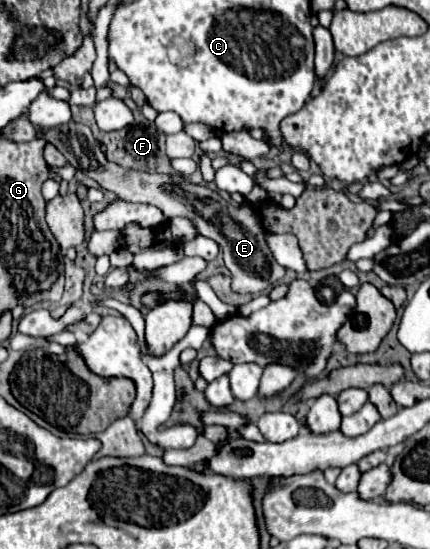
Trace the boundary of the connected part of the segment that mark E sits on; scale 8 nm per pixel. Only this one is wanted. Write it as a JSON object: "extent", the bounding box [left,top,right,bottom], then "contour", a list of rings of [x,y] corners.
{"extent":[47,123,285,293],"contour":[[[67,123],[59,127],[47,129],[47,141],[51,141],[67,159],[69,165],[83,171],[87,177],[95,179],[103,189],[115,193],[117,197],[133,203],[149,203],[159,207],[167,219],[183,217],[189,219],[197,231],[197,235],[213,239],[219,243],[225,259],[225,267],[231,271],[233,277],[233,291],[237,293],[269,293],[285,275],[285,267],[279,267],[275,263],[275,257],[271,255],[265,231],[259,223],[259,217],[251,209],[251,205],[233,205],[225,201],[215,189],[193,185],[187,177],[179,173],[161,175],[161,173],[147,173],[147,171],[131,171],[127,167],[119,167],[117,163],[111,163],[103,149],[99,147],[97,139],[93,137],[91,129],[81,123]]]}

